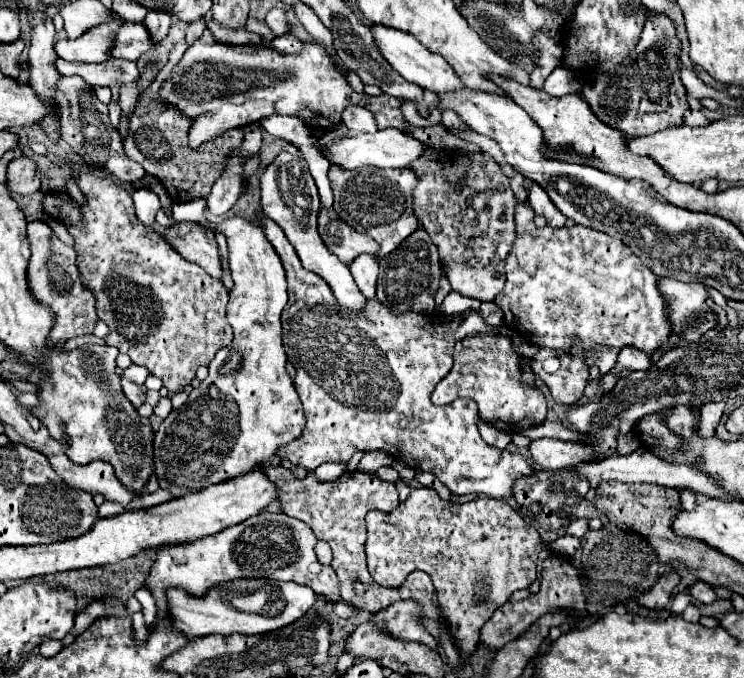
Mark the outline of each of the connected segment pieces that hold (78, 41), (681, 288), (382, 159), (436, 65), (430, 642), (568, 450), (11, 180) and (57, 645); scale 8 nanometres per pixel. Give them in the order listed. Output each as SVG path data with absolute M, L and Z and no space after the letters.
M112 12L112 18L94 30L86 30L80 38L64 38L56 42L60 58L70 62L104 62L114 48L114 28L120 28L124 20Z
M660 278L658 284L670 304L674 332L680 334L682 340L696 342L714 328L716 314L708 304L706 284L684 284L670 278Z
M384 128L376 134L354 134L340 140L334 140L334 144L326 150L326 158L342 168L360 168L360 166L374 166L374 168L406 168L414 160L422 156L426 150L426 144L408 136L406 132L398 128Z
M382 24L372 26L372 32L374 32L374 40L376 40L382 56L392 64L394 70L398 70L404 76L404 80L418 84L420 88L430 90L434 94L446 94L448 90L466 88L464 82L460 80L460 76L454 72L454 68L450 68L450 64L442 56L438 56L438 54L430 52L426 46L422 46L414 36L410 36L402 30L396 30L396 28L382 26Z
M400 600L388 606L386 610L380 610L372 616L374 624L388 630L392 636L402 640L416 640L432 650L440 650L438 640L426 630L422 622L422 604L416 600Z
M552 438L532 440L528 450L538 470L562 470L568 466L576 466L580 462L594 460L594 452L590 452L590 446Z
M20 156L8 164L8 188L12 192L30 196L38 192L40 186L42 186L42 174L32 158Z
M48 638L48 640L44 640L44 642L40 644L40 654L46 656L46 658L52 658L52 656L56 656L62 648L64 648L64 642L62 642L62 640L52 640L52 638Z

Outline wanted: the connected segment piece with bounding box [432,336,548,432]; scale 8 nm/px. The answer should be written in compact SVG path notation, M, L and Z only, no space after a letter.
M470 336L454 346L454 368L442 378L432 394L434 404L448 404L456 398L472 398L480 408L480 418L498 430L516 432L530 426L538 426L546 420L546 400L538 388L530 388L520 382L520 356L514 352L510 338L506 336Z

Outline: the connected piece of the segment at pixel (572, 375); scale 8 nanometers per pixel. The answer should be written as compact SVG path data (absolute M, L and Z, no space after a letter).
M576 338L570 350L540 348L532 358L532 370L550 388L556 404L576 404L588 382L582 340Z

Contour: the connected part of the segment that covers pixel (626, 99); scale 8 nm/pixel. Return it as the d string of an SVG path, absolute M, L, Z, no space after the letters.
M650 12L644 24L642 38L614 76L598 76L590 86L584 86L584 98L592 112L612 128L628 136L650 136L666 128L682 124L688 106L686 88L680 80L680 48L682 42L676 34L676 24L662 12Z

